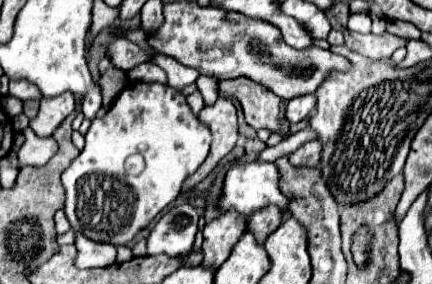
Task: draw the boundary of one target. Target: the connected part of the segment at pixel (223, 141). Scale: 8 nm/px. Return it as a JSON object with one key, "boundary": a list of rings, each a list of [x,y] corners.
{"boundary":[[[218,97],[218,101],[210,107],[204,107],[198,115],[208,127],[212,127],[212,147],[206,161],[184,181],[182,191],[190,191],[196,183],[200,183],[216,165],[218,161],[228,155],[236,141],[238,141],[238,121],[236,121],[236,107],[230,99]]]}

